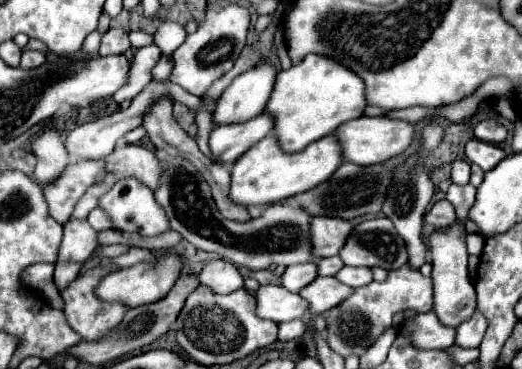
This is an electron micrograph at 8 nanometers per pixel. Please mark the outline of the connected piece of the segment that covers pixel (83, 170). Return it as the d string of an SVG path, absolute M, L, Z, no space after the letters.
M103 159L71 163L55 183L43 187L43 195L49 205L49 215L59 225L65 225L71 219L79 197L83 197L85 189L99 181L99 177L103 177Z

